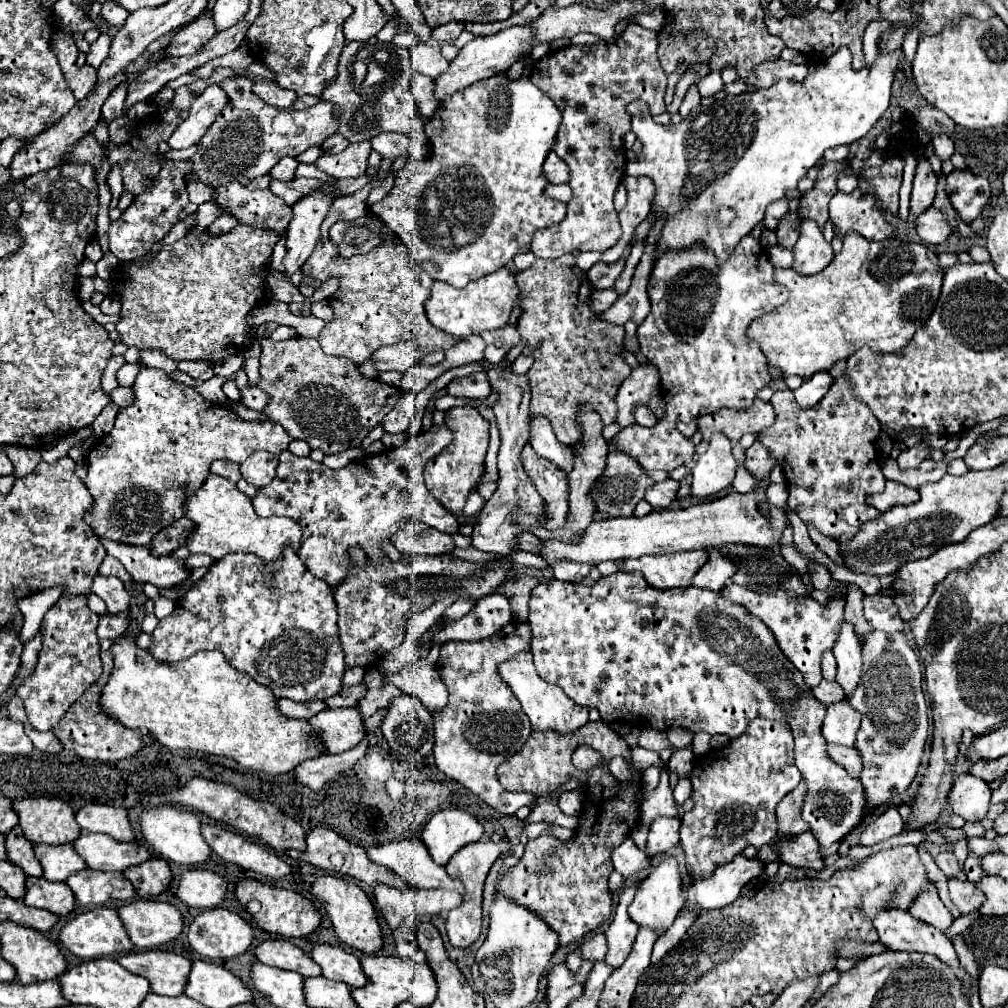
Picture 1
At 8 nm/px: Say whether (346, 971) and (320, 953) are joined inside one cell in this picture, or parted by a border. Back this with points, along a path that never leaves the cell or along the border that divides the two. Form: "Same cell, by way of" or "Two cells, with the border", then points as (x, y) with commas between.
Same cell, by way of (338, 958)

